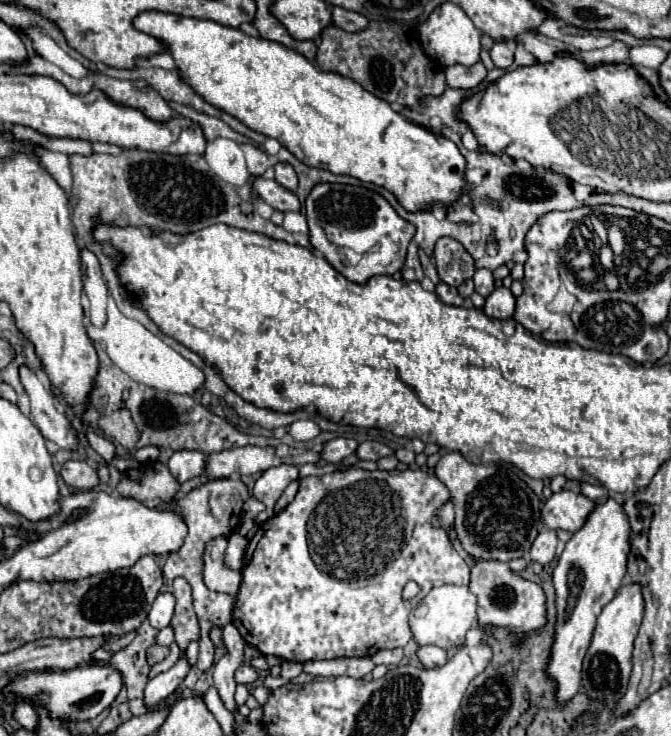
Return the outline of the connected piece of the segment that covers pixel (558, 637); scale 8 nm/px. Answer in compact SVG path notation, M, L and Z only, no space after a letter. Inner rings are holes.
M607 498L607 502L595 504L585 524L565 544L565 550L553 570L553 584L557 592L557 626L547 674L559 684L557 700L561 704L565 704L577 694L581 680L581 664L591 644L595 620L601 614L603 606L609 604L617 590L623 586L627 572L627 556L631 550L629 532L631 526L623 504L615 498Z

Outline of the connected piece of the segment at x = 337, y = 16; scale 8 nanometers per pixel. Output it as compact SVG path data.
M337 6L331 8L331 20L333 20L333 24L337 24L337 28L343 28L347 32L359 32L359 30L367 28L365 16L345 10L345 8L337 8Z

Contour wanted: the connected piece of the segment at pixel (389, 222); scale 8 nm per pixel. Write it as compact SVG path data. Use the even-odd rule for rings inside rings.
M315 184L305 200L309 238L315 250L319 250L331 266L345 274L351 282L361 284L363 280L375 274L395 274L401 270L407 254L407 246L415 236L415 226L403 220L393 206L377 192L363 186L349 184ZM339 248L351 248L357 254L363 254L359 264L351 266L341 262Z

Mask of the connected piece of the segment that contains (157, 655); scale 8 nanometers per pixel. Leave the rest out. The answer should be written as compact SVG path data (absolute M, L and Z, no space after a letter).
M153 644L147 648L147 664L153 666L161 660L165 660L169 656L169 646L159 646L159 644Z

